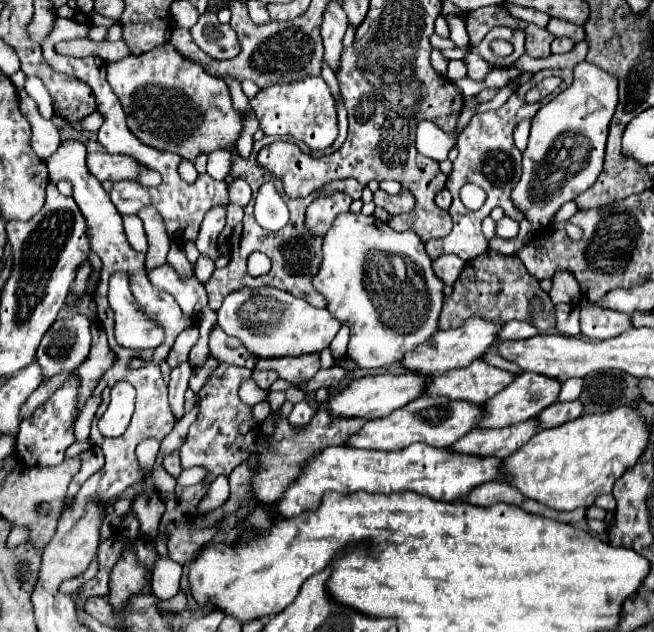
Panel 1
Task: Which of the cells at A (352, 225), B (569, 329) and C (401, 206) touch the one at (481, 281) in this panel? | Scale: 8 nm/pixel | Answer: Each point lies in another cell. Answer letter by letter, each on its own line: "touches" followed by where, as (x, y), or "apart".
A: touches (440, 313)
B: touches (554, 317)
C: apart

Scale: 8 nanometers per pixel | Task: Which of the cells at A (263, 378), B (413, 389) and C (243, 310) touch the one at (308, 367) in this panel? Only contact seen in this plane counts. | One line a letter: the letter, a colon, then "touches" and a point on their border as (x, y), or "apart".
A: touches (269, 370)
B: apart
C: touches (290, 356)

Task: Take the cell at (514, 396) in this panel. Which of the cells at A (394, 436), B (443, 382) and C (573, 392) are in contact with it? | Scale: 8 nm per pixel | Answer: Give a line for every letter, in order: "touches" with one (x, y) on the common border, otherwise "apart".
A: touches (481, 416)
B: touches (499, 391)
C: touches (559, 391)

